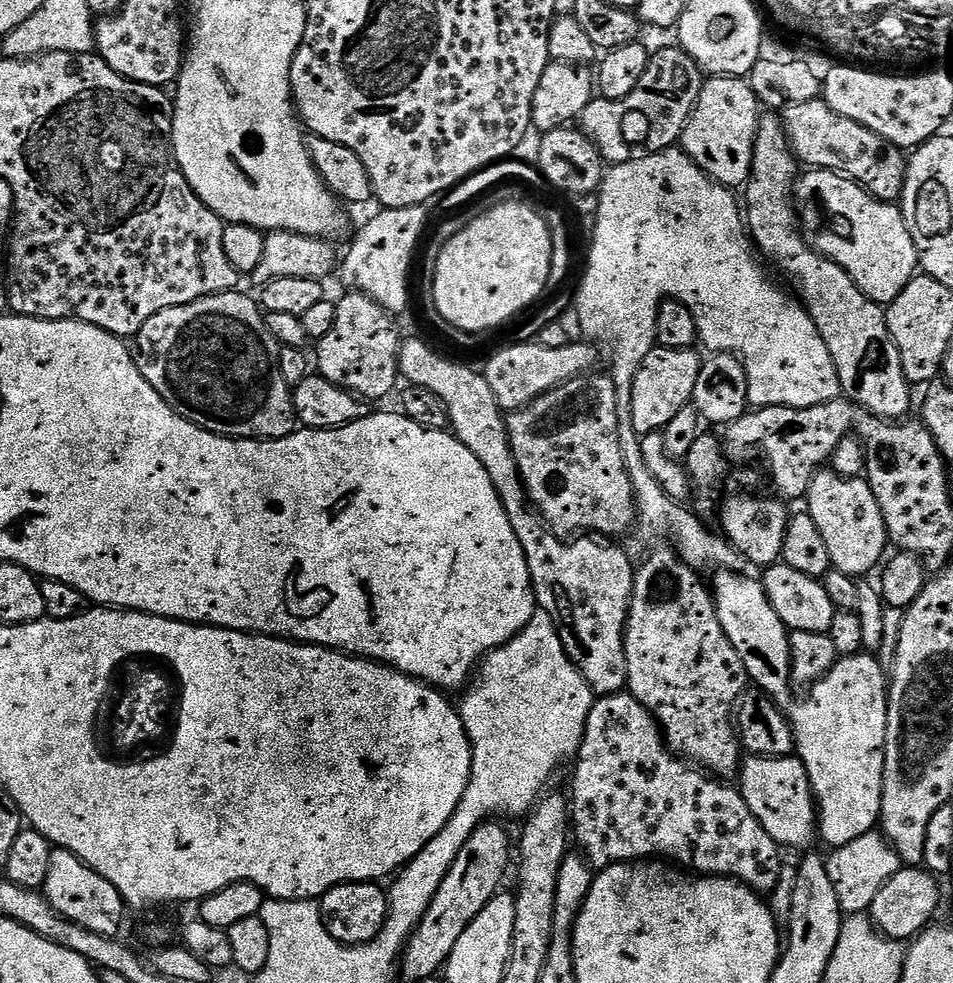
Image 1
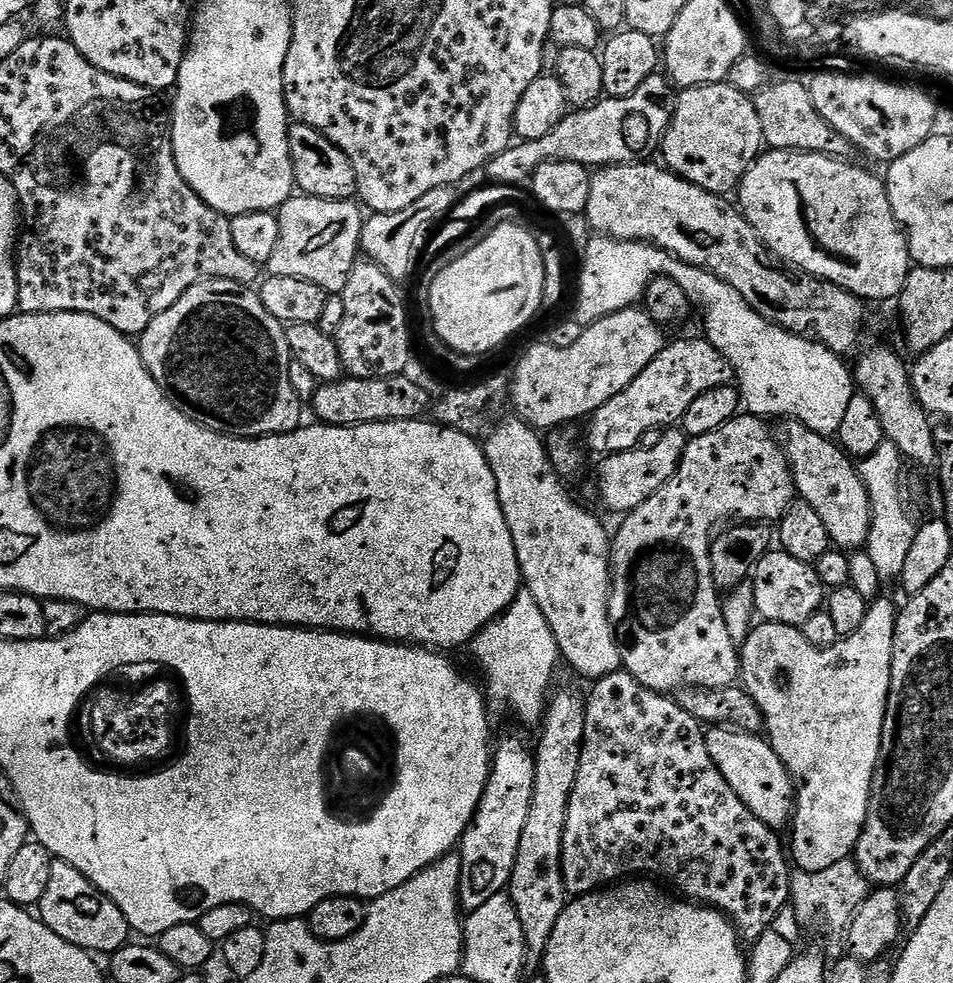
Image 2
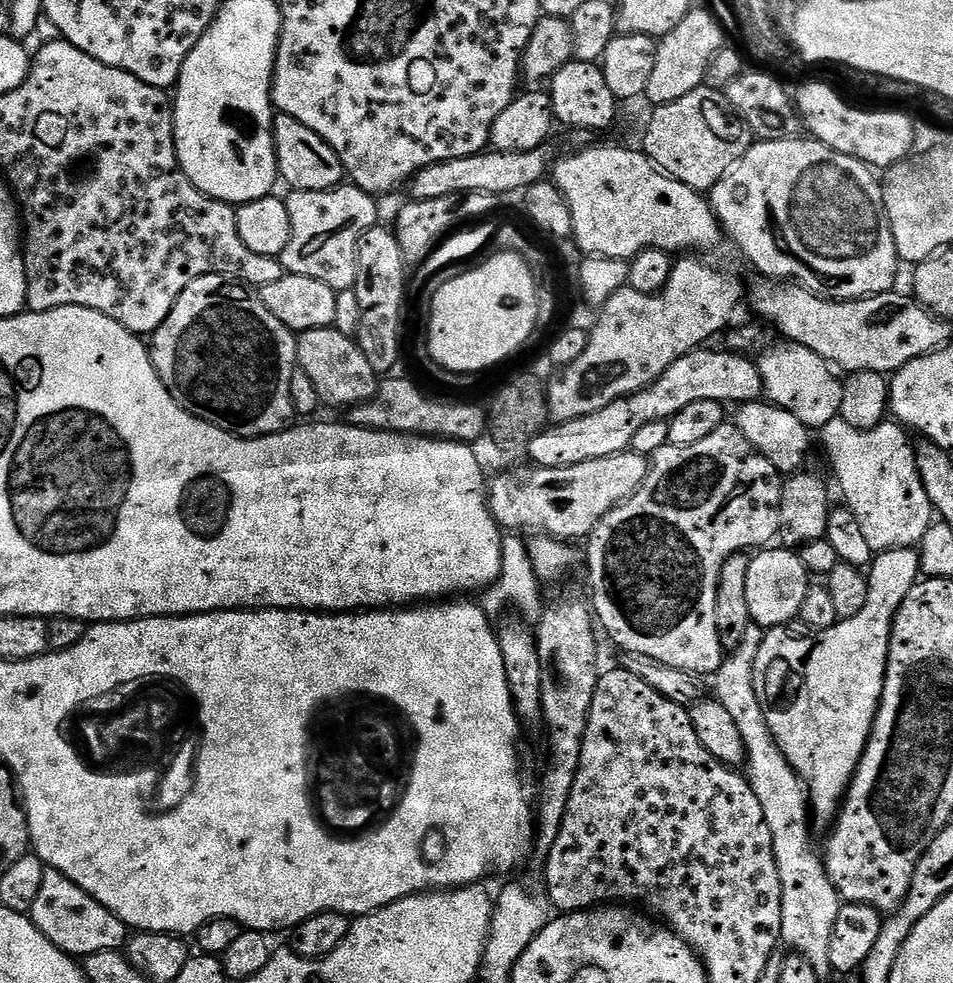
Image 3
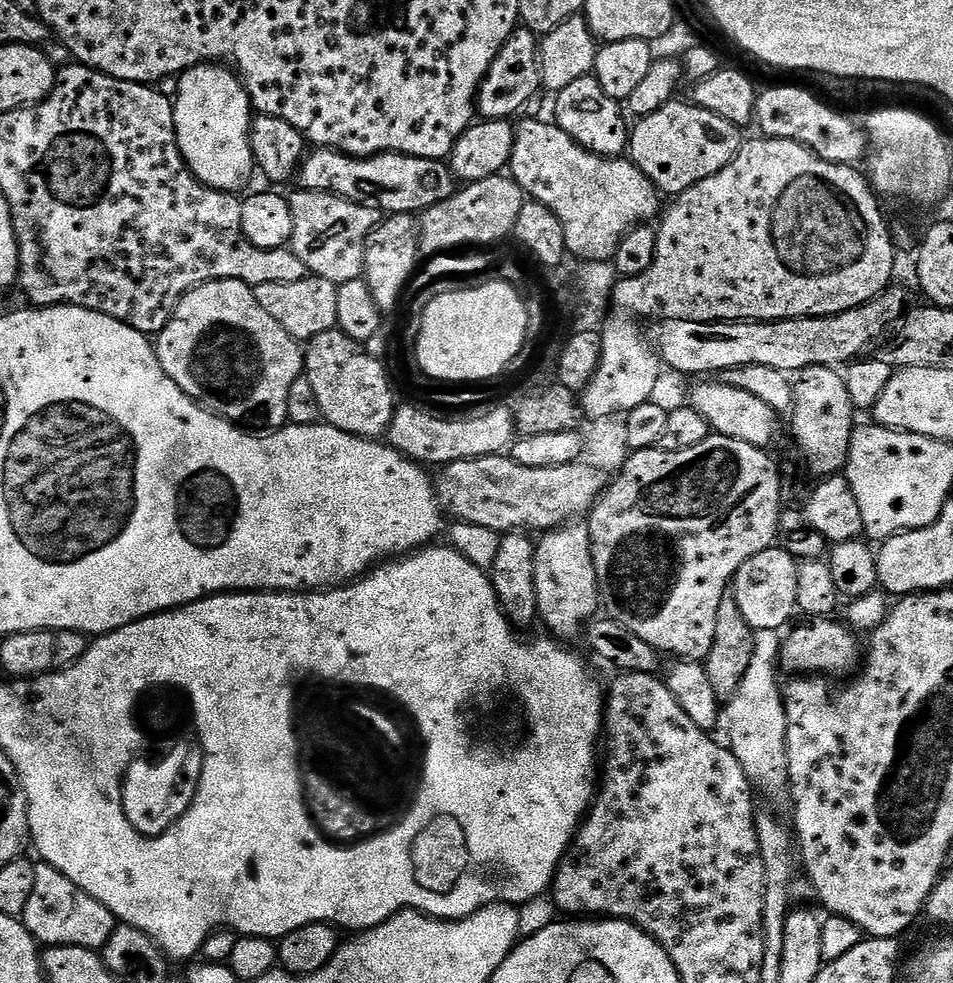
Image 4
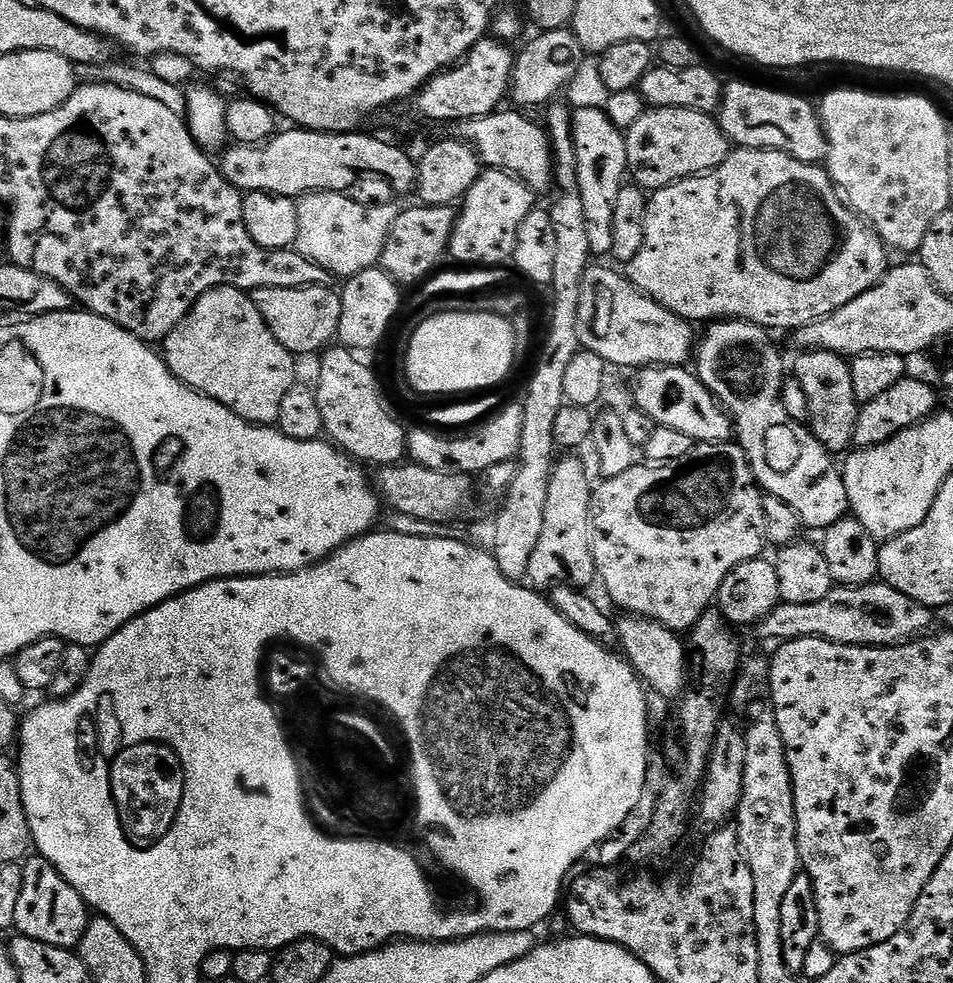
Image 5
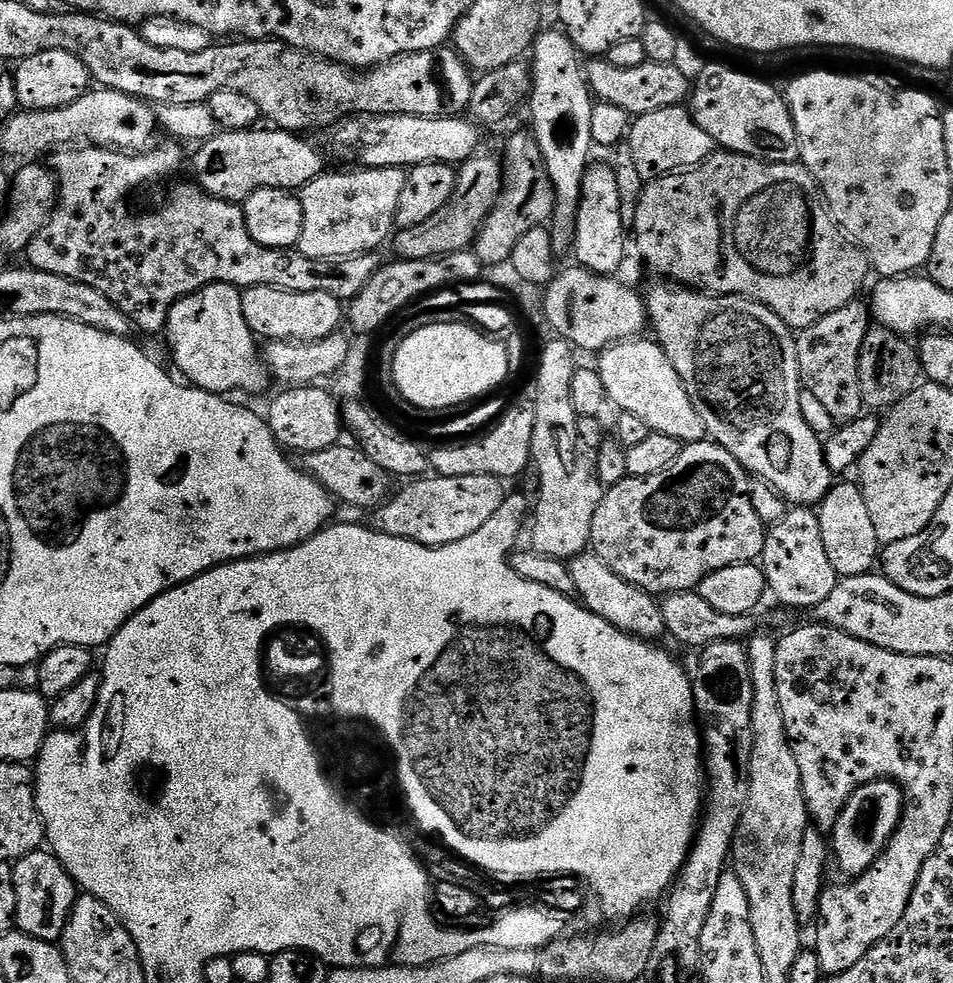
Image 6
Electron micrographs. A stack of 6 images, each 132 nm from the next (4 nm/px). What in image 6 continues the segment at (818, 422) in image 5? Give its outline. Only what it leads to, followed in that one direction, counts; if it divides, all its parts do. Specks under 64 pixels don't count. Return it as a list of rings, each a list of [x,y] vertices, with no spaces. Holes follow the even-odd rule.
[[[863,299],[850,301],[842,310],[826,314],[796,336],[798,370],[803,391],[815,394],[830,413],[833,425],[849,424],[865,411],[862,382],[858,378],[860,355],[870,327],[870,308]]]

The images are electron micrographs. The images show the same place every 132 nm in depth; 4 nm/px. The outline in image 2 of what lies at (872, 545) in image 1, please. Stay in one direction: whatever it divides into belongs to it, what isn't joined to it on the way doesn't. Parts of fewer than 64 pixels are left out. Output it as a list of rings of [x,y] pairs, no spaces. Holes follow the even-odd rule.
[[[785,419],[778,428],[778,439],[796,483],[796,494],[814,506],[826,525],[833,545],[840,550],[860,550],[868,543],[872,525],[872,503],[853,457],[835,439],[818,434],[796,420]]]

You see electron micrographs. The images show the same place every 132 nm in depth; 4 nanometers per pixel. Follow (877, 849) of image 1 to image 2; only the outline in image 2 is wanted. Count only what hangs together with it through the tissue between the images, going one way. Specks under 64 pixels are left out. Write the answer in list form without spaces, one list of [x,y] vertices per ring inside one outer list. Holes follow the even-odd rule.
[[[849,858],[821,872],[793,871],[790,908],[796,911],[798,923],[808,924],[811,920],[821,920],[828,927],[830,935],[843,937],[869,891],[868,879],[862,870],[858,870],[855,859]]]

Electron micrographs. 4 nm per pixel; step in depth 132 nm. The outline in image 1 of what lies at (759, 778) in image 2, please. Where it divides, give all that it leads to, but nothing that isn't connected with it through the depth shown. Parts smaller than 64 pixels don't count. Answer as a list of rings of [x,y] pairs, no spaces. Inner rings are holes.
[[[795,755],[790,756],[748,756],[738,769],[738,791],[744,797],[746,806],[750,806],[750,814],[762,822],[762,830],[774,838],[781,849],[804,848],[818,836],[818,809],[816,797],[806,774],[806,766]]]

